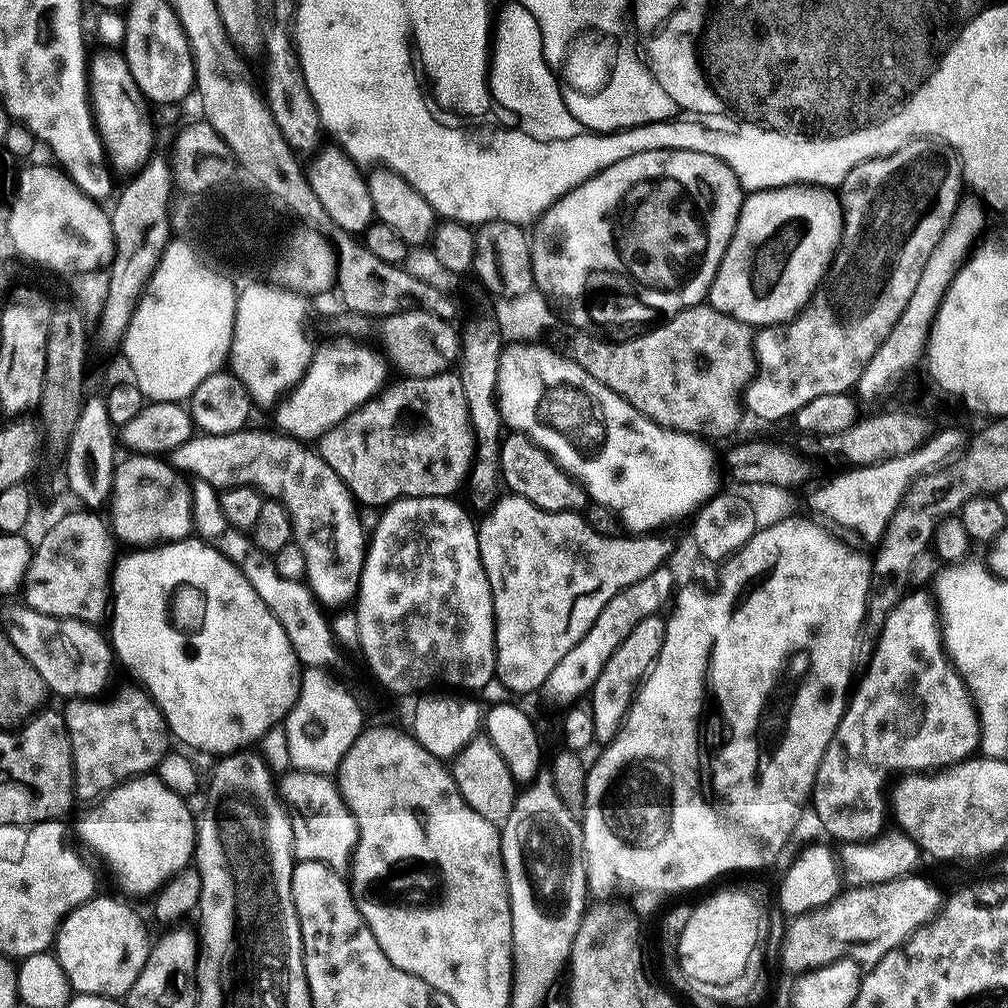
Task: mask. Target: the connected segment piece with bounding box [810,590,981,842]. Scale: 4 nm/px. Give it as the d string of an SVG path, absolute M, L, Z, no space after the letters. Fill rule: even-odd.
M911 591L900 599L894 610L888 612L876 649L867 657L868 669L860 685L859 680L855 685L840 725L830 738L816 771L810 808L816 811L821 826L839 842L865 842L880 834L885 827L884 812L886 816L886 798L882 796L882 788L892 768L939 770L969 759L980 748L980 719L976 705L962 676L944 651L938 614L926 592Z

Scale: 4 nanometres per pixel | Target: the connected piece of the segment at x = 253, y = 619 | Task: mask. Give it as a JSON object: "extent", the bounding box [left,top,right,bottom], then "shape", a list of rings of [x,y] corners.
{"extent":[110,538,302,758],"shape":[[[199,538],[186,540],[174,540],[161,542],[155,546],[144,546],[139,550],[132,550],[129,556],[121,555],[117,561],[113,583],[110,588],[110,620],[112,616],[112,636],[110,632],[110,647],[117,661],[124,663],[126,667],[132,668],[139,683],[145,692],[151,696],[160,712],[164,715],[164,721],[168,724],[169,733],[181,740],[183,747],[196,752],[206,752],[212,758],[230,756],[233,752],[239,752],[252,746],[255,740],[260,740],[272,727],[279,725],[287,717],[288,711],[296,705],[300,697],[300,677],[302,665],[297,660],[290,638],[286,638],[286,630],[274,618],[274,614],[258,598],[258,590],[250,586],[250,582],[242,574],[240,568],[234,566],[216,548],[211,548]]]}

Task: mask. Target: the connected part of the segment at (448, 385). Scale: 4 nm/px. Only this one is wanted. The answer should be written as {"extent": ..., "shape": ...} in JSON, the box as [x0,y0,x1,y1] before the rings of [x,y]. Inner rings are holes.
{"extent":[318,371,476,509],"shape":[[[455,371],[397,381],[397,384],[389,383],[360,408],[355,408],[318,440],[320,457],[328,463],[330,470],[342,478],[361,505],[369,504],[376,509],[403,500],[405,496],[455,497],[456,491],[465,487],[476,459],[476,436],[472,433],[466,390],[462,390],[462,382]]]}

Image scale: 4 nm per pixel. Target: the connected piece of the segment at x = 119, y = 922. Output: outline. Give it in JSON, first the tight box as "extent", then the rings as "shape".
{"extent":[54,895,150,998],"shape":[[[97,895],[72,909],[57,928],[54,954],[66,970],[73,993],[124,998],[138,982],[150,947],[148,928],[130,905],[123,904],[128,902],[120,900]]]}

